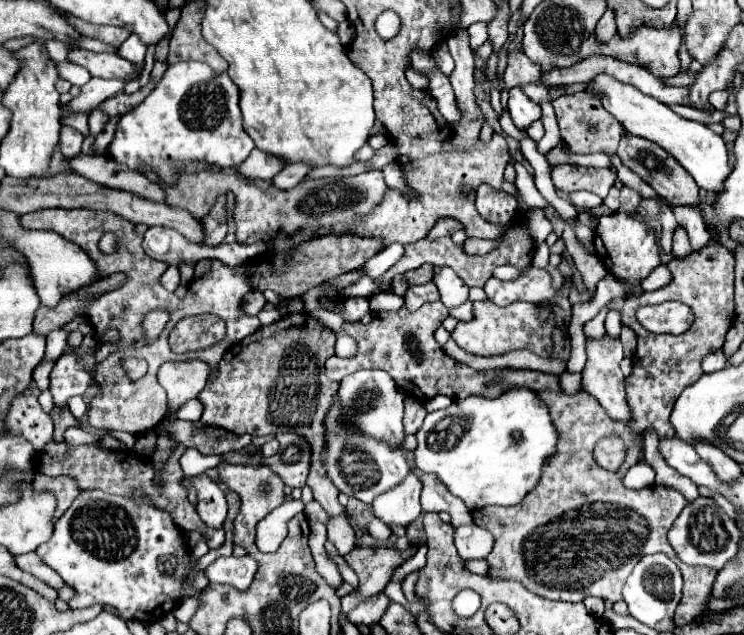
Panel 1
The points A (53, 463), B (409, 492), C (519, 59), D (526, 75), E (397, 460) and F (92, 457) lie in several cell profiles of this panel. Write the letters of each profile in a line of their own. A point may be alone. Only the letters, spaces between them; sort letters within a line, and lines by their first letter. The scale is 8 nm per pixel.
A F
B
C D
E

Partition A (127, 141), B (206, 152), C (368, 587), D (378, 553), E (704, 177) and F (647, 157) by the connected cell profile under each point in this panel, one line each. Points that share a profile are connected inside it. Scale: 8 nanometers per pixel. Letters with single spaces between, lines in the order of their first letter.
A B
C D
E
F

